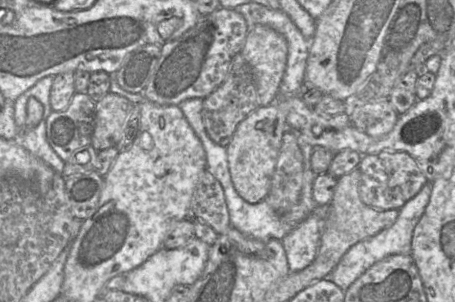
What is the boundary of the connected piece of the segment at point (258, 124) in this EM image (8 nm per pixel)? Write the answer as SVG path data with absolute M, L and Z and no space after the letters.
M274 102L259 106L238 124L226 150L234 188L246 202L256 204L268 195L282 137L287 129L285 115Z

